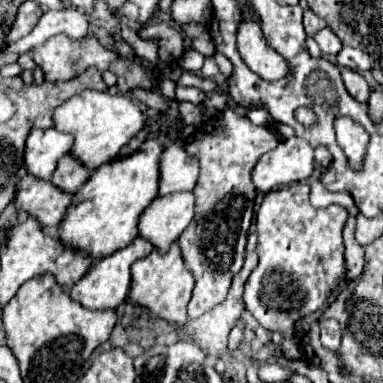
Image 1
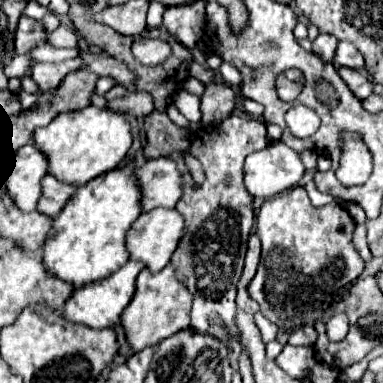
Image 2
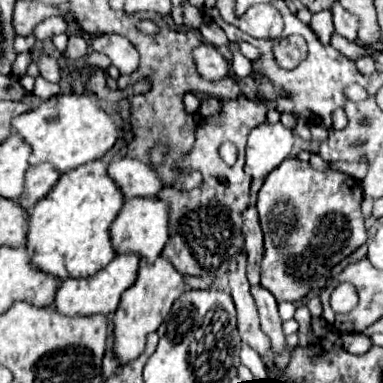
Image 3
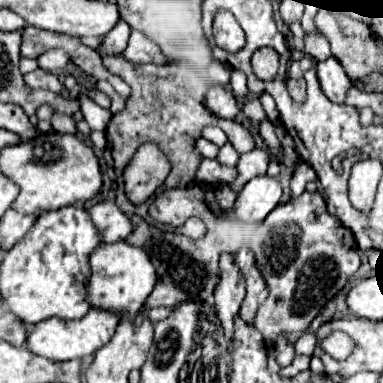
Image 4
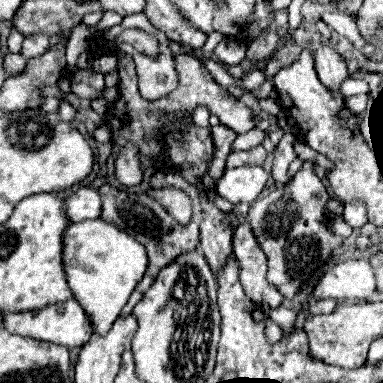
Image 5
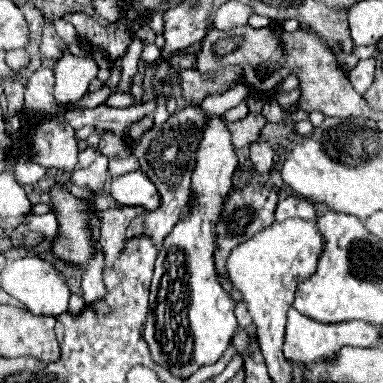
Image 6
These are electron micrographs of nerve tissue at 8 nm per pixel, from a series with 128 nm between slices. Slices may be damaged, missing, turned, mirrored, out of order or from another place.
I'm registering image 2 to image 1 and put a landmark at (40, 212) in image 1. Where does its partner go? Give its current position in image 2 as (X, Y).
(42, 227)

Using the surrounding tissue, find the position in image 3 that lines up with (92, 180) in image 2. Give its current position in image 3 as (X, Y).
(90, 161)

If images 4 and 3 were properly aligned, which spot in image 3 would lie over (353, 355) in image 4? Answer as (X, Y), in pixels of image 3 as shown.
(367, 305)

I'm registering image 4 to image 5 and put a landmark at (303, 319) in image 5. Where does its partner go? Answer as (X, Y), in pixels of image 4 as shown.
(311, 339)

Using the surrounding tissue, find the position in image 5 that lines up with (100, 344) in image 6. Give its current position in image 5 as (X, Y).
(263, 343)

